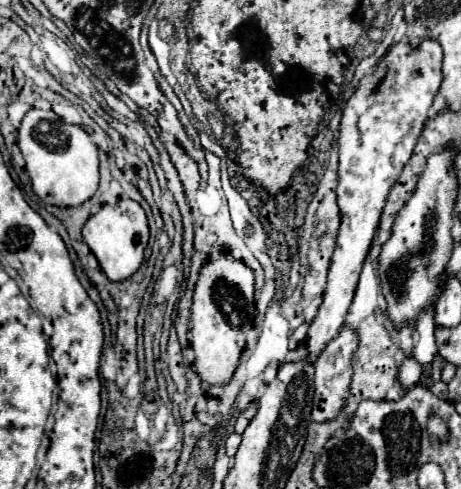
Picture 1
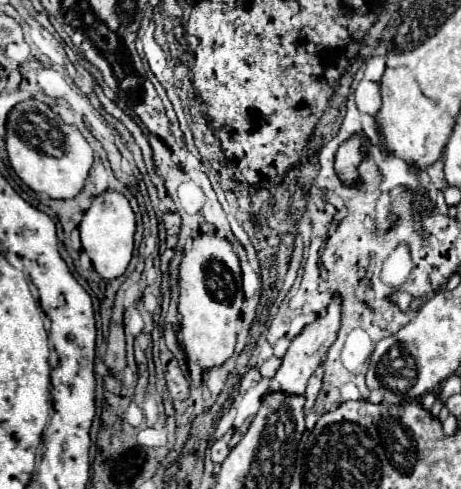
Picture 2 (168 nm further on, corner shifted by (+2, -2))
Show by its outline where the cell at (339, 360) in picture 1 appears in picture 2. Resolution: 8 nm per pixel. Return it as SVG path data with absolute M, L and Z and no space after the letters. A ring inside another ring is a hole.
M316 373L316 375L310 377L308 387L306 387L306 393L304 393L304 395L306 395L306 405L304 405L306 411L310 411L310 409L314 407L314 401L316 401L316 397L318 397L318 393L320 393L320 387L322 387L322 375Z

